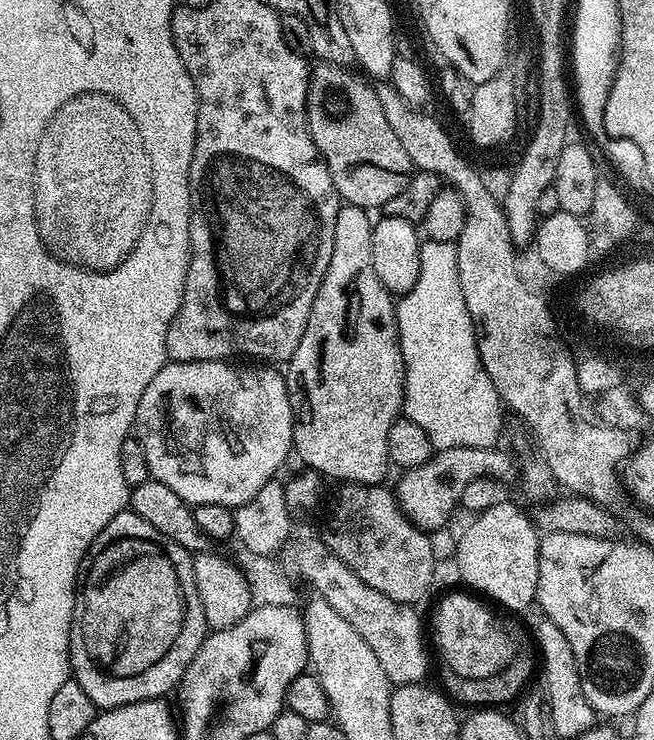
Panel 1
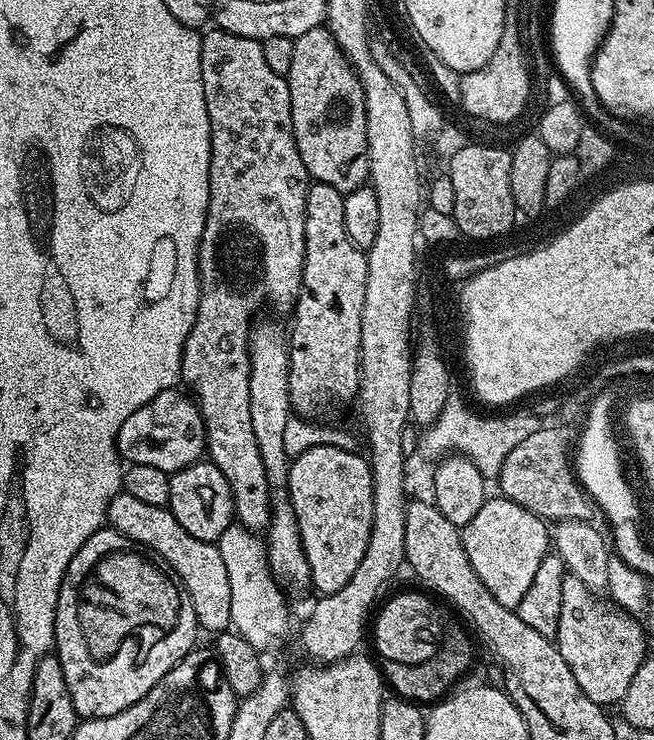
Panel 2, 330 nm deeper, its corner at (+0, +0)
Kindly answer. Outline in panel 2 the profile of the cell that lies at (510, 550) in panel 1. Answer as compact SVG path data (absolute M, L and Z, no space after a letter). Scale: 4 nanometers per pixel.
M485 499L482 510L478 510L478 514L463 525L460 537L481 589L494 594L502 606L516 608L530 582L534 582L534 574L542 558L549 555L550 528L539 516L518 506L518 502L495 499Z

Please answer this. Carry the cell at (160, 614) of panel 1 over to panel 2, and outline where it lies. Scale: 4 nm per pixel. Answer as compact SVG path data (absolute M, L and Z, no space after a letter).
M105 526L74 554L62 578L54 630L54 652L62 662L62 674L66 674L77 717L97 720L118 714L142 699L181 658L193 651L198 625L190 594L186 594L186 586L182 586L170 562Z

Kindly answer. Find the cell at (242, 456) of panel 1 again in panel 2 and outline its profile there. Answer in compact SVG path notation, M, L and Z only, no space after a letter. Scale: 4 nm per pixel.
M176 388L162 390L122 422L116 451L128 464L158 466L158 470L169 474L197 463L206 452L204 419L199 403L191 395L183 396Z

